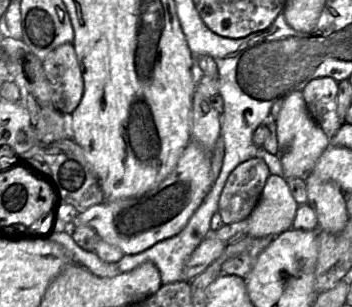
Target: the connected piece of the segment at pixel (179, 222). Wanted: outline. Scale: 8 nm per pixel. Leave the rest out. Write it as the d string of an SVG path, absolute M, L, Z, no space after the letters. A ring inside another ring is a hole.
M191 140L174 170L159 185L142 195L103 201L78 212L71 227L90 226L102 240L117 246L124 255L136 254L180 232L203 203L214 182L211 153L198 142Z

